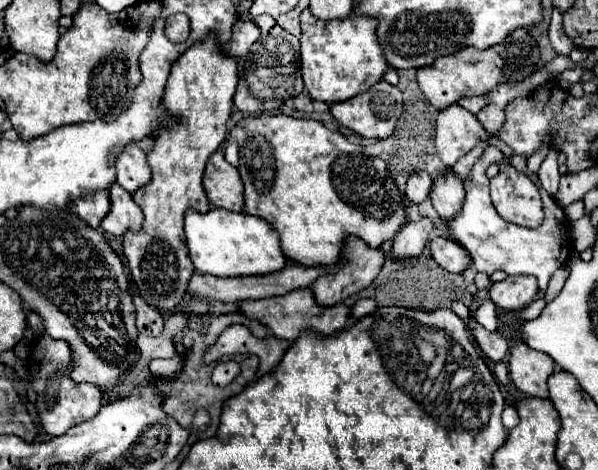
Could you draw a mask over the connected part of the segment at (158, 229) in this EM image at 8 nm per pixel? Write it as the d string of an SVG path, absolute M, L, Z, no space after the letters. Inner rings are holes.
M209 36L205 42L197 42L193 48L189 48L171 68L167 86L165 86L165 108L169 114L173 114L177 120L167 124L161 134L157 136L153 150L147 154L147 162L153 170L153 180L139 188L133 194L133 200L137 202L137 206L143 210L145 214L145 222L141 232L133 234L127 232L121 238L121 246L123 246L123 256L127 260L129 272L131 272L131 280L137 286L137 292L141 294L141 298L145 298L145 302L149 306L153 306L159 312L173 312L177 310L177 306L181 304L181 300L187 296L187 284L195 272L193 262L189 258L187 252L187 244L183 238L183 216L189 208L199 210L201 214L207 212L211 208L209 198L203 190L201 178L203 178L203 170L205 164L209 160L209 156L223 144L225 134L227 134L227 120L233 112L233 94L235 94L235 82L237 82L237 60L227 56L223 50L219 50L217 40L213 36Z

